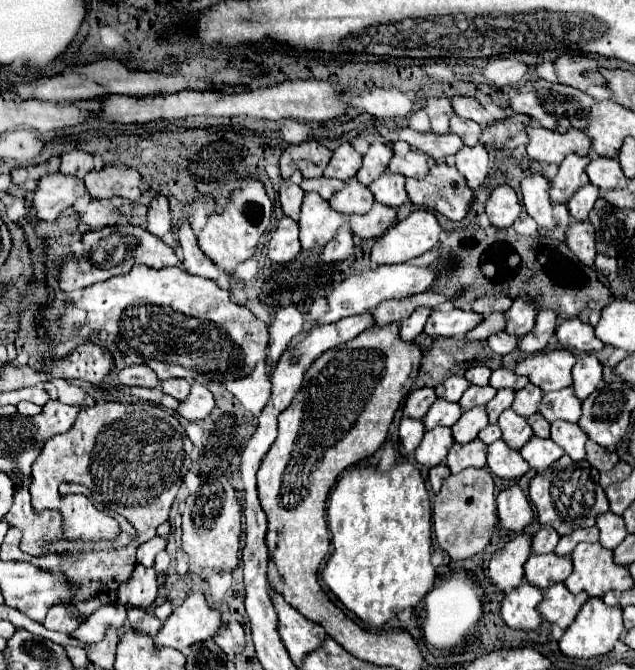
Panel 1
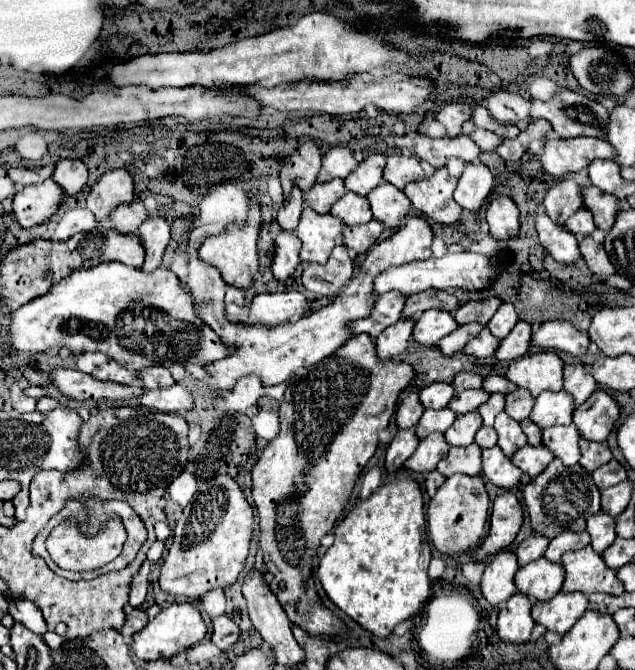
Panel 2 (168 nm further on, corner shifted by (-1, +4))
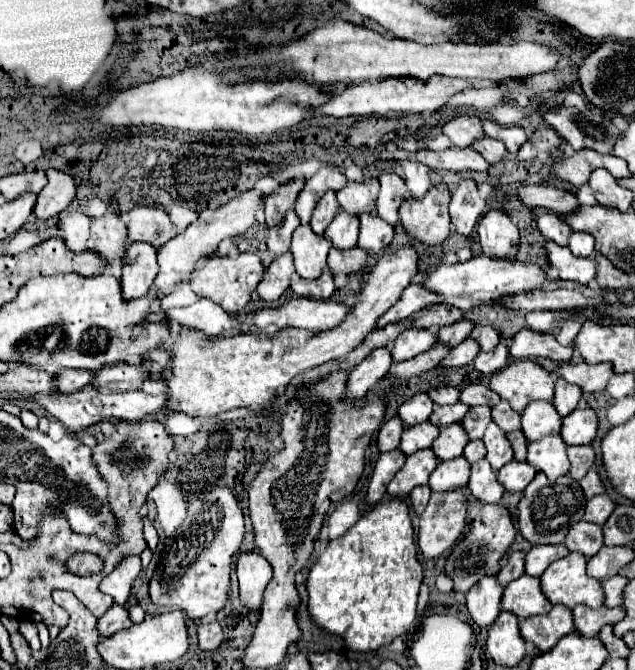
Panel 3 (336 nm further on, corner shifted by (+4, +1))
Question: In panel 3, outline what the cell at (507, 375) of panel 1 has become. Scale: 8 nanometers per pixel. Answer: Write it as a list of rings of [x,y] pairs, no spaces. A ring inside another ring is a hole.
[[[470,384],[466,386],[462,392],[460,392],[460,398],[458,398],[462,404],[468,404],[468,406],[496,406],[500,402],[498,394],[496,392],[490,392],[488,386],[484,384]]]

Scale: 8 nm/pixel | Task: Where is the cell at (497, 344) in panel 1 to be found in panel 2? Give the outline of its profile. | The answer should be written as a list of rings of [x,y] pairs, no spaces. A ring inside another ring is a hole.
[[[483,329],[475,339],[471,339],[465,345],[463,351],[473,357],[493,357],[497,347],[499,347],[499,339],[495,335],[491,335],[489,329]]]

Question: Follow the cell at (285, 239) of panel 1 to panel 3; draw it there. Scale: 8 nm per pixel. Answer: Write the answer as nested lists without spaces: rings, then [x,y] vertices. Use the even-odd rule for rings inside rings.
[[[290,252],[286,256],[280,256],[278,260],[274,260],[268,268],[266,274],[262,278],[262,282],[258,284],[258,296],[264,302],[274,302],[278,300],[290,286],[290,278],[294,274],[294,262]]]

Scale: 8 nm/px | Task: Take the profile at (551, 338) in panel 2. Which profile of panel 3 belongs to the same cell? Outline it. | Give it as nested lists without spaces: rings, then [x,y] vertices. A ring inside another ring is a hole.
[[[524,328],[512,338],[512,344],[508,346],[508,354],[516,360],[542,356],[556,362],[568,362],[572,356],[572,348],[560,346],[552,334],[540,334]]]

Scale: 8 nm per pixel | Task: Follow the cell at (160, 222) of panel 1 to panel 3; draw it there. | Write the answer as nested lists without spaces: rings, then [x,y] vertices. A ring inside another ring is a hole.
[[[132,242],[130,260],[126,260],[122,270],[122,298],[136,300],[146,296],[156,274],[156,250],[146,242]]]

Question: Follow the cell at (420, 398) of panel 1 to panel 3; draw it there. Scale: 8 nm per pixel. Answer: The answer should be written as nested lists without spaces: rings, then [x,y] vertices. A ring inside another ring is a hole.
[[[398,416],[390,418],[378,432],[378,450],[380,452],[396,450],[398,444],[400,444],[402,432],[404,432],[404,428],[402,428],[402,422],[398,420]]]

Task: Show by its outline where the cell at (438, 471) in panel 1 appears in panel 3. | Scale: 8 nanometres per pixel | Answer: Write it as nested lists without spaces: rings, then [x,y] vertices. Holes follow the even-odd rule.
[[[418,486],[418,488],[414,488],[414,490],[410,492],[410,500],[412,500],[412,506],[414,506],[414,512],[416,512],[416,514],[420,514],[420,512],[426,508],[430,494],[432,494],[432,492],[430,492],[428,486]]]

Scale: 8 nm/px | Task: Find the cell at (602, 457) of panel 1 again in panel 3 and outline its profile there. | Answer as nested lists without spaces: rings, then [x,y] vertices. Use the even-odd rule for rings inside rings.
[[[568,446],[568,460],[570,460],[570,476],[574,480],[580,480],[594,464],[594,450],[592,446]]]

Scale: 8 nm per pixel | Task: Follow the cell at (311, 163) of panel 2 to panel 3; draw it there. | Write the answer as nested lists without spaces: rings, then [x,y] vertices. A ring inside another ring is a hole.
[[[294,178],[290,184],[282,184],[274,194],[268,196],[266,200],[266,228],[276,226],[284,220],[286,212],[294,208],[294,202],[298,198],[298,192],[304,188],[304,178]]]

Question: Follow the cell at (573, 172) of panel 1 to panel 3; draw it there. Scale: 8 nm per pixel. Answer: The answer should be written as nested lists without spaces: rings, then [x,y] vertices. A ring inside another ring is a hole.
[[[540,214],[538,230],[542,232],[542,236],[546,240],[556,242],[558,246],[568,246],[568,238],[572,234],[570,228],[566,228],[566,224],[562,224],[562,220],[558,220],[558,214]]]

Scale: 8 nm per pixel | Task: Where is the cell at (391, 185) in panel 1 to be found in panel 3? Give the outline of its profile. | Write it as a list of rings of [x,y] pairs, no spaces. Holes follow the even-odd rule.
[[[360,216],[360,236],[358,236],[358,248],[366,250],[368,254],[378,254],[382,248],[386,248],[392,242],[394,228],[386,224],[380,216]]]

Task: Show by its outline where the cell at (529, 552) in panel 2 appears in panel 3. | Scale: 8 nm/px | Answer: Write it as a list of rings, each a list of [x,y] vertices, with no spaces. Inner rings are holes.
[[[512,552],[508,556],[506,566],[498,574],[498,584],[500,586],[508,586],[512,580],[520,578],[522,574],[524,574],[524,554],[522,552]]]

